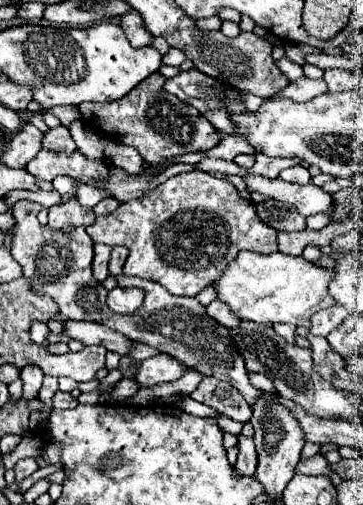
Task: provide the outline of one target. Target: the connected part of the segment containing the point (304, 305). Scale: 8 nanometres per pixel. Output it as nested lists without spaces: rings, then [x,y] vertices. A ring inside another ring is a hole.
[[[241,252],[235,262],[231,262],[231,266],[221,274],[221,280],[213,286],[217,288],[217,298],[229,304],[241,320],[310,326],[311,314],[335,304],[335,300],[329,296],[329,282],[333,276],[335,270],[307,262],[303,256],[287,256],[281,252],[265,256],[255,252]]]

